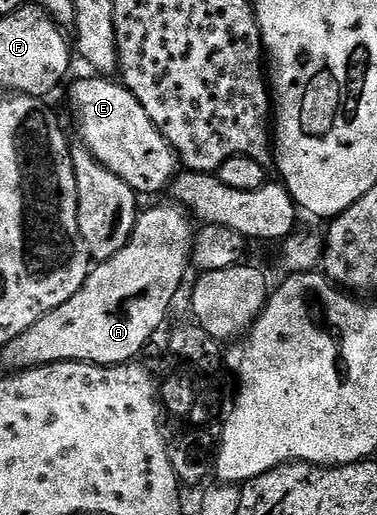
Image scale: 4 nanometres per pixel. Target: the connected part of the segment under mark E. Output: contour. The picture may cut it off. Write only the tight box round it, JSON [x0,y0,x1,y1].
[74,78,180,197]

